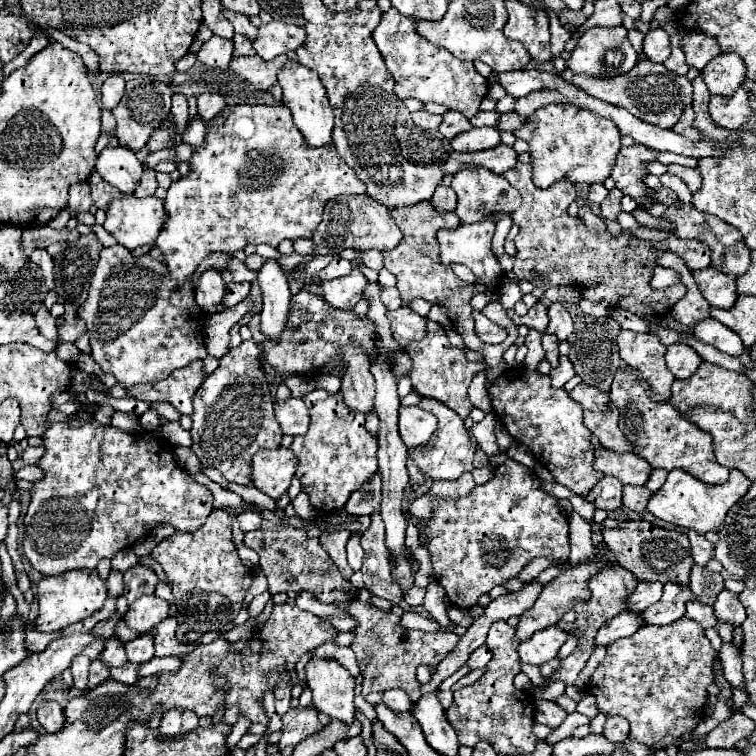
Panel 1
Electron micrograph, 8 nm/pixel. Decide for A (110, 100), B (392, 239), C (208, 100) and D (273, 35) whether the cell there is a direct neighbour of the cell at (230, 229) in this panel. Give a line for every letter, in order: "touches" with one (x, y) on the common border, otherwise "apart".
A: apart
B: touches (326, 205)
C: touches (218, 113)
D: apart

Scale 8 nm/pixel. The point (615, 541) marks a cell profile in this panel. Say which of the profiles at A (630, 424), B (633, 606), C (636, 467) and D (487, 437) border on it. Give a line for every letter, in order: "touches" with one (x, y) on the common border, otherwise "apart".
A: apart
B: touches (651, 581)
C: apart
D: apart

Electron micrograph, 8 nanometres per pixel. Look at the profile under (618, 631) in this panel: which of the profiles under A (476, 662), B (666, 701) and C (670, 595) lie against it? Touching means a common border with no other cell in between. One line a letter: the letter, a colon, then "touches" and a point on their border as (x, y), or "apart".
A: apart
B: touches (625, 636)
C: touches (641, 619)

